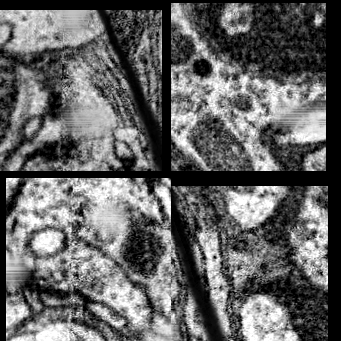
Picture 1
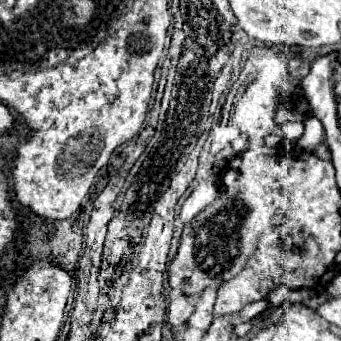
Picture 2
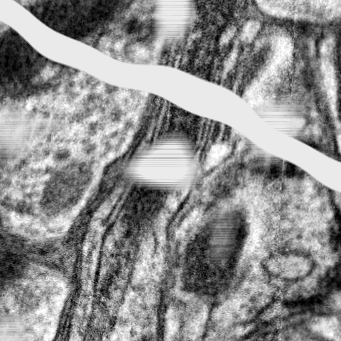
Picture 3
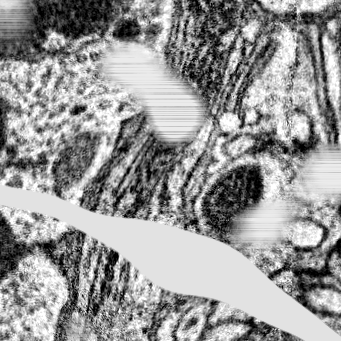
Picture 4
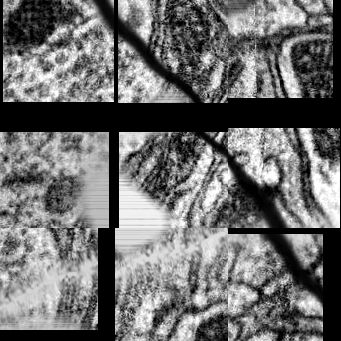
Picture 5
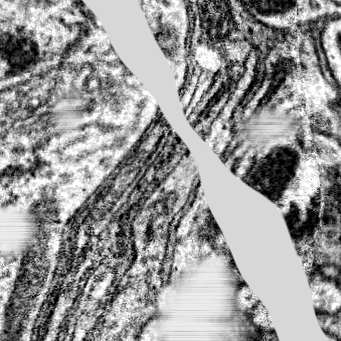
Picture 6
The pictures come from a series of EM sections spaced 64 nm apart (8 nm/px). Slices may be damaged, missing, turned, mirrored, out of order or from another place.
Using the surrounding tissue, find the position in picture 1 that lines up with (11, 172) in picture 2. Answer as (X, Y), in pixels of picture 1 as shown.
(304, 191)

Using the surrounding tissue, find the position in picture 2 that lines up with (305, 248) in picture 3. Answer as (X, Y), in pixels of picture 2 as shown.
(311, 230)

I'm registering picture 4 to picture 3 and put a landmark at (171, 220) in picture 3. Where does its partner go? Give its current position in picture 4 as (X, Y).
(185, 179)

